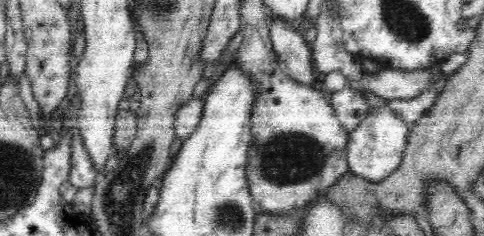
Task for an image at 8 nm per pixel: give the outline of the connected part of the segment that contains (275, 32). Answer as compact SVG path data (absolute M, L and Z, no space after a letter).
M276 19L276 23L269 27L269 36L275 55L293 80L308 86L318 84L320 73L313 69L304 32L297 31L292 23L285 23L285 19Z

